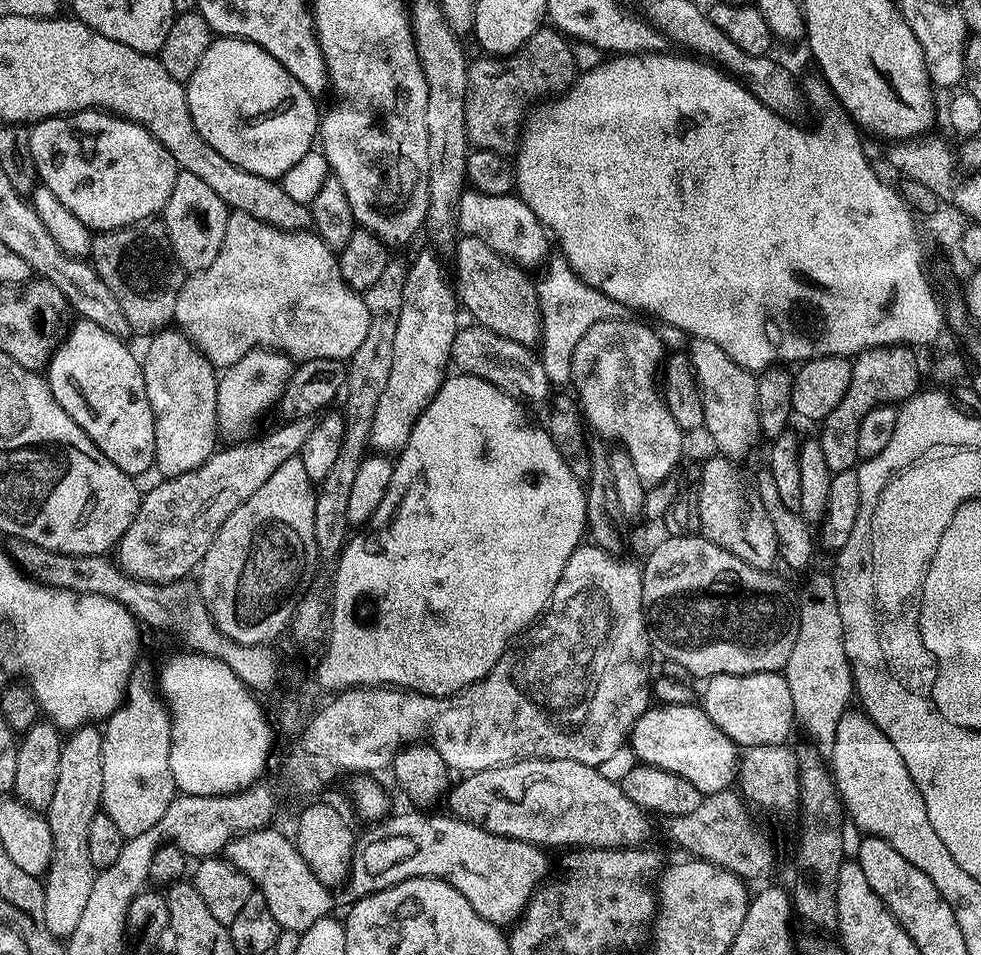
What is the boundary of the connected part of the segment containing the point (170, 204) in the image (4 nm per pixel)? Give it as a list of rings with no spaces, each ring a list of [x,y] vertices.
[[[183,170],[177,171],[174,190],[170,190],[170,198],[166,202],[162,213],[162,219],[168,237],[172,243],[172,249],[176,255],[176,261],[185,273],[201,272],[218,258],[218,250],[222,250],[222,238],[226,238],[226,222],[230,209],[202,182],[195,174]]]

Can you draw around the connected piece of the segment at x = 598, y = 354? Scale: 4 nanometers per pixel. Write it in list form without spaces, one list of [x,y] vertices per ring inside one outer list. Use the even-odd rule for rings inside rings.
[[[622,318],[600,321],[586,332],[573,354],[570,380],[578,390],[578,403],[589,427],[593,427],[597,431],[595,433],[605,439],[616,439],[616,442],[627,450],[634,461],[638,478],[649,488],[663,484],[671,477],[669,475],[680,460],[685,437],[671,417],[657,387],[655,390],[652,386],[654,374],[656,372],[657,375],[664,358],[664,349],[655,329],[644,324],[624,321]]]

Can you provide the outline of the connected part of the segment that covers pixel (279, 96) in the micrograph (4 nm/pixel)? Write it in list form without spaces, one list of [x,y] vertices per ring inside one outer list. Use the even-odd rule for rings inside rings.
[[[222,36],[213,39],[211,46],[202,54],[202,62],[198,62],[198,70],[186,81],[190,118],[194,118],[194,126],[202,138],[226,162],[234,162],[242,170],[250,170],[250,174],[262,174],[271,180],[280,180],[299,162],[307,152],[313,151],[318,140],[318,129],[322,119],[321,109],[316,109],[317,97],[311,96],[262,46],[249,40],[239,40],[233,36]]]

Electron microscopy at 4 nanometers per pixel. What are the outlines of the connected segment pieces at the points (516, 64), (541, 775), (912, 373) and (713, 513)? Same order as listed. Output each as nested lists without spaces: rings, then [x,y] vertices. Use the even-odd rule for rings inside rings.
[[[541,26],[511,56],[480,59],[484,60],[473,59],[468,66],[466,134],[469,145],[491,152],[515,153],[522,143],[520,127],[524,124],[528,104],[547,96],[563,97],[576,83],[578,69],[573,45],[555,27]]]
[[[515,760],[512,764],[503,764],[497,768],[487,768],[481,772],[467,773],[463,778],[451,785],[450,791],[447,793],[448,800],[447,811],[455,816],[458,820],[465,820],[474,826],[484,828],[488,832],[492,832],[495,836],[505,836],[511,840],[521,840],[527,844],[535,844],[541,849],[548,848],[564,848],[560,850],[568,850],[575,846],[581,848],[629,848],[631,846],[641,845],[648,836],[648,820],[646,812],[634,802],[630,802],[630,798],[626,798],[623,787],[619,783],[616,784],[608,776],[603,776],[600,768],[591,768],[582,762],[570,762],[569,760]]]
[[[904,346],[890,348],[871,348],[859,352],[852,360],[852,381],[846,390],[846,398],[830,410],[830,414],[819,425],[818,439],[826,466],[833,474],[855,469],[858,463],[858,426],[867,412],[880,405],[895,405],[915,396],[920,384],[920,368],[916,365],[915,351]],[[920,384],[920,385],[919,385]]]
[[[712,454],[700,468],[700,489],[694,495],[696,513],[700,519],[699,535],[722,546],[722,550],[742,558],[742,562],[750,566],[771,569],[772,563],[777,563],[778,560],[774,522],[770,522],[766,506],[762,506],[749,481],[747,484],[732,464],[735,463],[729,457]]]

